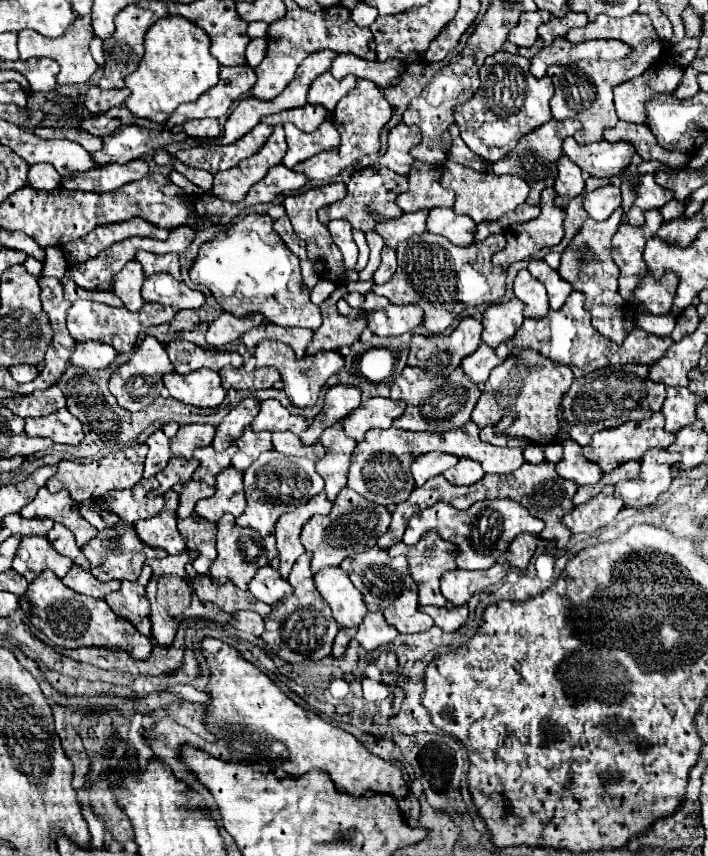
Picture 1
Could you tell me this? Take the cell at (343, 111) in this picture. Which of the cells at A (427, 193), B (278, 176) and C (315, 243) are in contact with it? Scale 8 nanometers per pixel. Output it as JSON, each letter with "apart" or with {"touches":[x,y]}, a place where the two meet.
{"A":"apart","B":{"touches":[302,173]},"C":{"touches":[329,181]}}

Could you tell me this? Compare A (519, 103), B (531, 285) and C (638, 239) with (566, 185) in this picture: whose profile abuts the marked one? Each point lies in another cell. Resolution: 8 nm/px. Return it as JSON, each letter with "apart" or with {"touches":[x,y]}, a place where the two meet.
{"A":"apart","B":"apart","C":"apart"}

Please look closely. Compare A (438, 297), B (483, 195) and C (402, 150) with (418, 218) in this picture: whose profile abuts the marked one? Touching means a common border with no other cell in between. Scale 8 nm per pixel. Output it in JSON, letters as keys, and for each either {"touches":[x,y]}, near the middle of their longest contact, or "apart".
{"A":{"touches":[410,237]},"B":"apart","C":"apart"}

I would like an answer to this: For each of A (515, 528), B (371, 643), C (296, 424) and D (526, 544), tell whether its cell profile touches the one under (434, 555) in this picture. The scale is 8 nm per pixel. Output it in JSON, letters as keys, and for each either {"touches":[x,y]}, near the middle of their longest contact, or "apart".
{"A":{"touches":[452,554]},"B":"apart","C":"apart","D":"apart"}

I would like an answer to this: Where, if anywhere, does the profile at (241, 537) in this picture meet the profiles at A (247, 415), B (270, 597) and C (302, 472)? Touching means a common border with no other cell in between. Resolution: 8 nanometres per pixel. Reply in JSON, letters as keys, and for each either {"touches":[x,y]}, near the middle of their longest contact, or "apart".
{"A":"apart","B":{"touches":[254,575]},"C":{"touches":[247,527]}}

